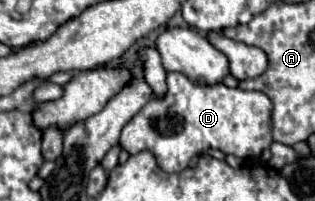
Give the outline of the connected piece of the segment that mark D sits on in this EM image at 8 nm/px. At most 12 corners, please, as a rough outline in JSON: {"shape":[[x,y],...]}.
{"shape":[[170,72],[122,130],[182,172],[208,148],[238,158],[272,144],[262,92]]}

